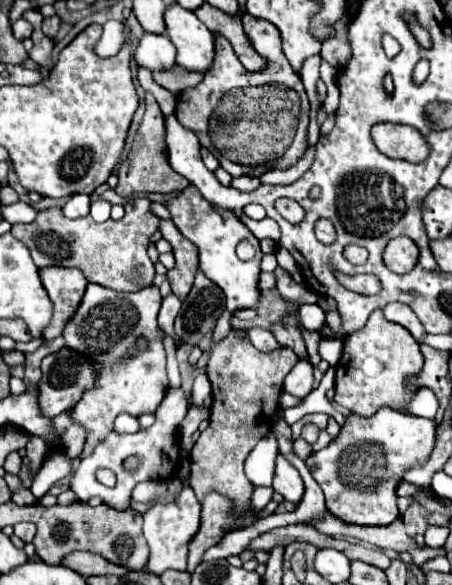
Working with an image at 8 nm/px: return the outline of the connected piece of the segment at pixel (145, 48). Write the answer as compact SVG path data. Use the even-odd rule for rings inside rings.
M143 33L135 49L135 61L137 65L147 67L151 71L171 69L175 65L175 47L165 35Z

